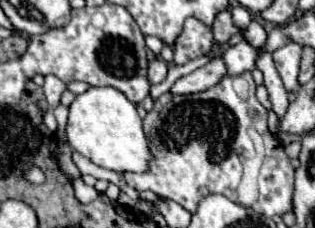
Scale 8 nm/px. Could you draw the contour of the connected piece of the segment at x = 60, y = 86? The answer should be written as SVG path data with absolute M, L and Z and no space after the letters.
M47 75L43 91L45 91L49 107L57 107L59 105L59 97L65 91L65 83L59 77L55 77L55 75Z

